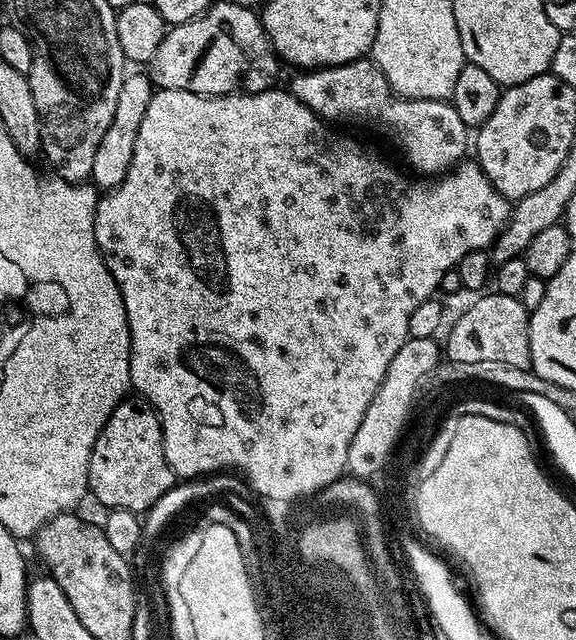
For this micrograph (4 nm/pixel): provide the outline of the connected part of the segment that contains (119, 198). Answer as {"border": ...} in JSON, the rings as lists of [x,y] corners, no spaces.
{"border":[[[275,87],[259,93],[224,93],[220,97],[206,97],[203,93],[180,91],[179,89],[158,89],[154,98],[148,103],[148,111],[144,111],[144,123],[140,123],[140,135],[136,135],[136,151],[132,155],[132,163],[128,167],[128,175],[115,189],[103,192],[98,199],[98,209],[94,213],[94,234],[98,250],[102,252],[104,263],[116,279],[120,287],[120,295],[124,299],[124,311],[130,324],[130,384],[135,390],[139,389],[141,396],[149,401],[150,406],[157,411],[162,421],[162,442],[164,455],[172,467],[175,478],[202,479],[205,473],[214,473],[217,469],[226,469],[231,465],[244,478],[251,490],[255,489],[262,499],[284,499],[289,503],[296,502],[297,497],[306,497],[309,493],[318,495],[322,489],[339,480],[347,472],[346,460],[348,447],[352,447],[352,435],[356,435],[356,427],[360,427],[360,419],[364,419],[364,411],[368,411],[368,403],[376,395],[384,375],[388,371],[388,363],[392,363],[392,355],[400,351],[400,347],[410,337],[408,319],[412,319],[412,311],[420,307],[420,303],[431,300],[439,292],[444,273],[455,268],[464,255],[477,249],[486,251],[493,246],[510,218],[511,202],[506,200],[496,187],[484,175],[484,171],[473,160],[466,159],[454,166],[453,169],[441,174],[435,185],[429,185],[429,180],[405,177],[398,169],[393,169],[386,161],[381,161],[374,153],[369,153],[358,141],[337,133],[337,128],[328,127],[327,122],[316,116],[308,106],[297,101],[293,93],[285,88]]]}

